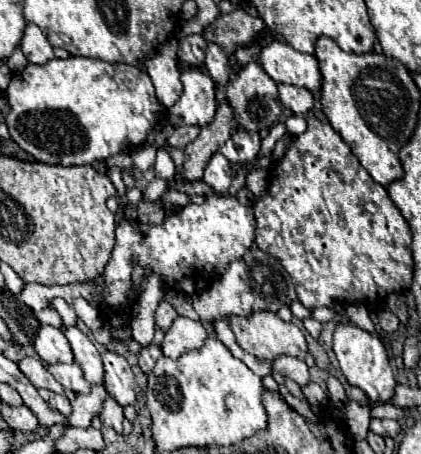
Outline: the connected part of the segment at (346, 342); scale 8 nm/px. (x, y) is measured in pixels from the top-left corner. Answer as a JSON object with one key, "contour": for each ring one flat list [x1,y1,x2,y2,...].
{"contour":[[352,322,340,324,334,332,334,352,336,352,336,358,338,358,340,370,342,370,342,374,348,380,350,386,358,386,360,390,364,390,366,396,376,404,388,404,392,400,396,380,392,376,392,370,390,370,390,364,388,364,386,348,376,336,370,336,368,332,360,330]]}

